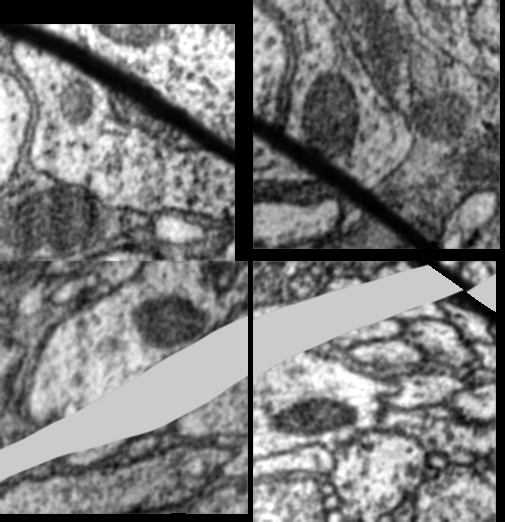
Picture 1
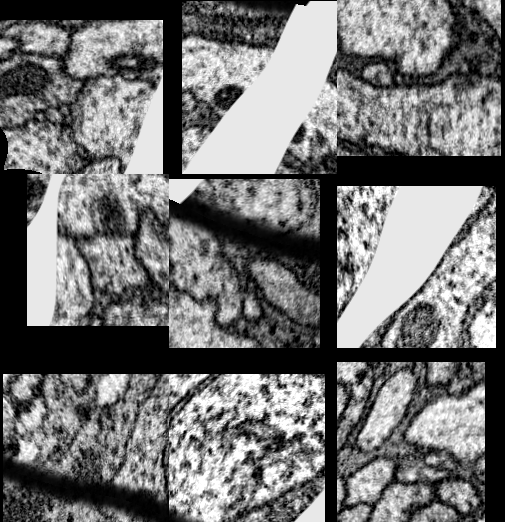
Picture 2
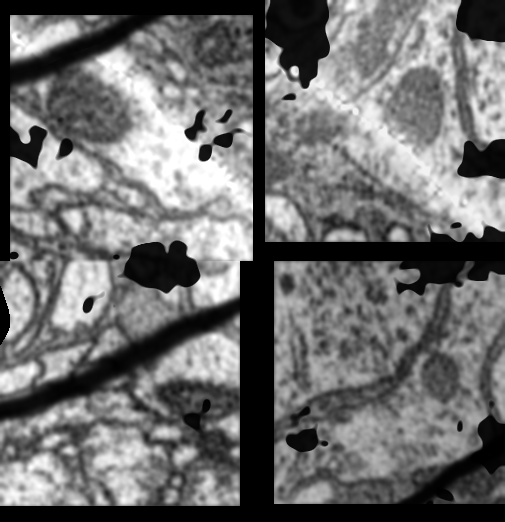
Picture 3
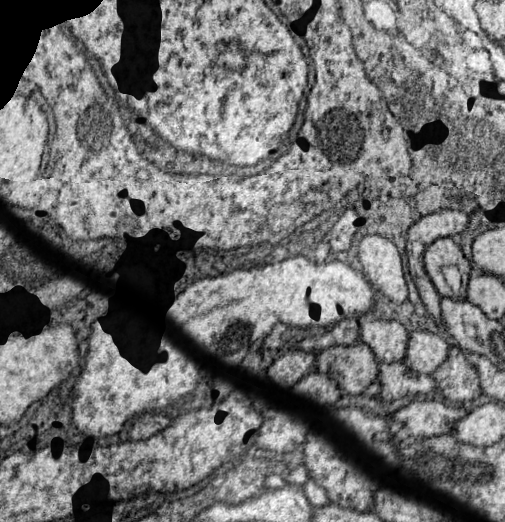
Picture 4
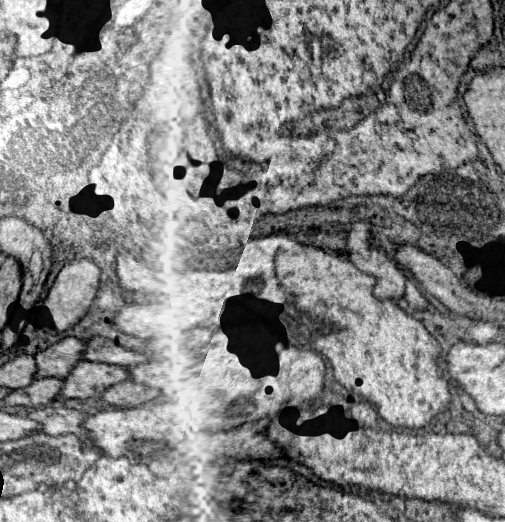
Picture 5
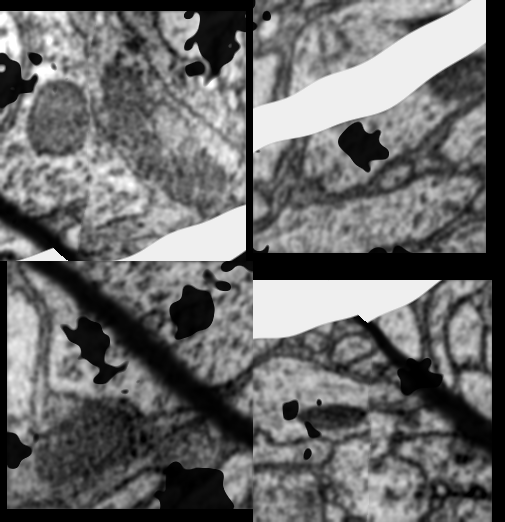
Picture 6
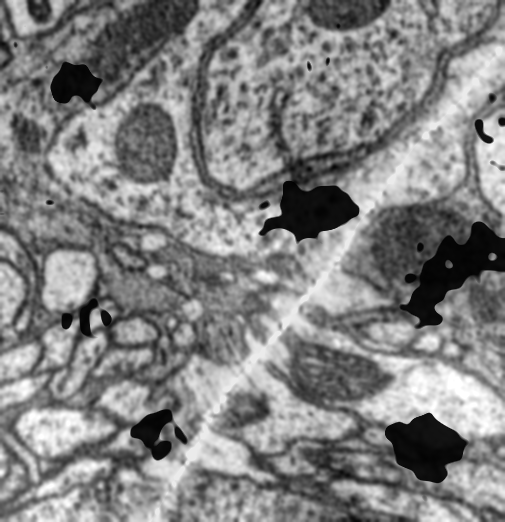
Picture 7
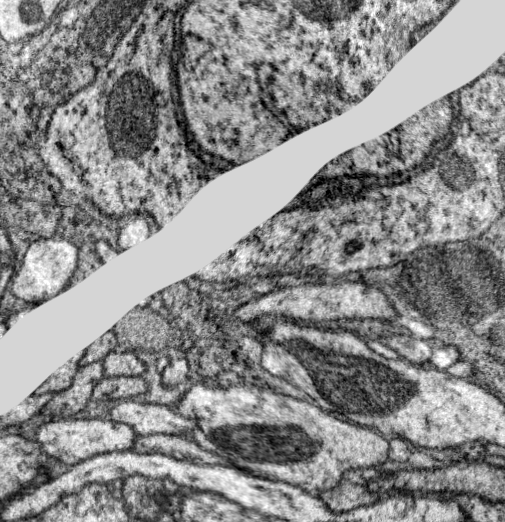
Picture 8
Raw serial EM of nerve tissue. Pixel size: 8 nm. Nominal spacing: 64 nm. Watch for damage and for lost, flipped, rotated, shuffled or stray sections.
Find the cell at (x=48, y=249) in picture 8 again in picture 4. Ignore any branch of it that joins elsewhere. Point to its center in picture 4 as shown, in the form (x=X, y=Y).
(x=381, y=262)

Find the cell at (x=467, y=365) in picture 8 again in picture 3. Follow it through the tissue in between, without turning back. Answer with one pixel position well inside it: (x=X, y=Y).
(x=173, y=92)

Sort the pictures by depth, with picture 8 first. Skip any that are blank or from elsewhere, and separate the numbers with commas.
8, 7, 3, 1, 6, 5, 2, 4

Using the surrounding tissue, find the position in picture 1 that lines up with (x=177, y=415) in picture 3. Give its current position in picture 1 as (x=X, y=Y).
(x=322, y=430)

